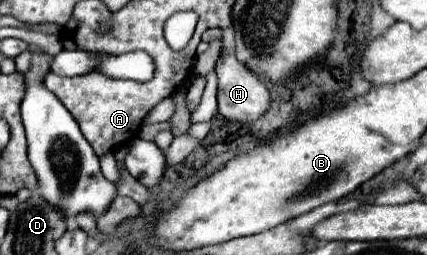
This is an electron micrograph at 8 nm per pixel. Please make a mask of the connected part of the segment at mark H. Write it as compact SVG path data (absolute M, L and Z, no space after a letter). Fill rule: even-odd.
M232 52L222 54L216 64L218 74L218 112L228 122L240 122L240 124L252 124L270 108L270 90L264 86L264 82L258 80L256 74L252 74L244 64L240 64Z

